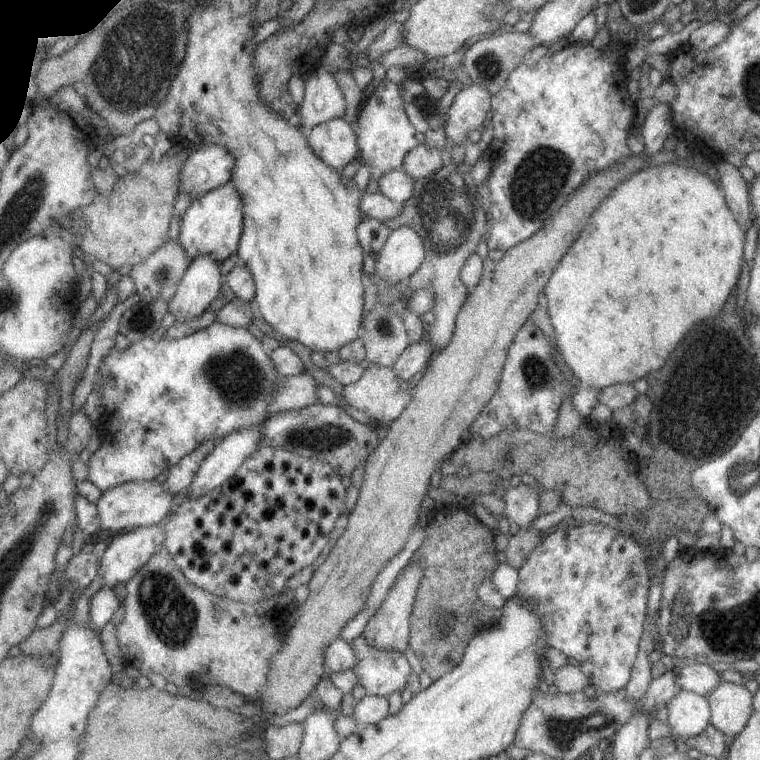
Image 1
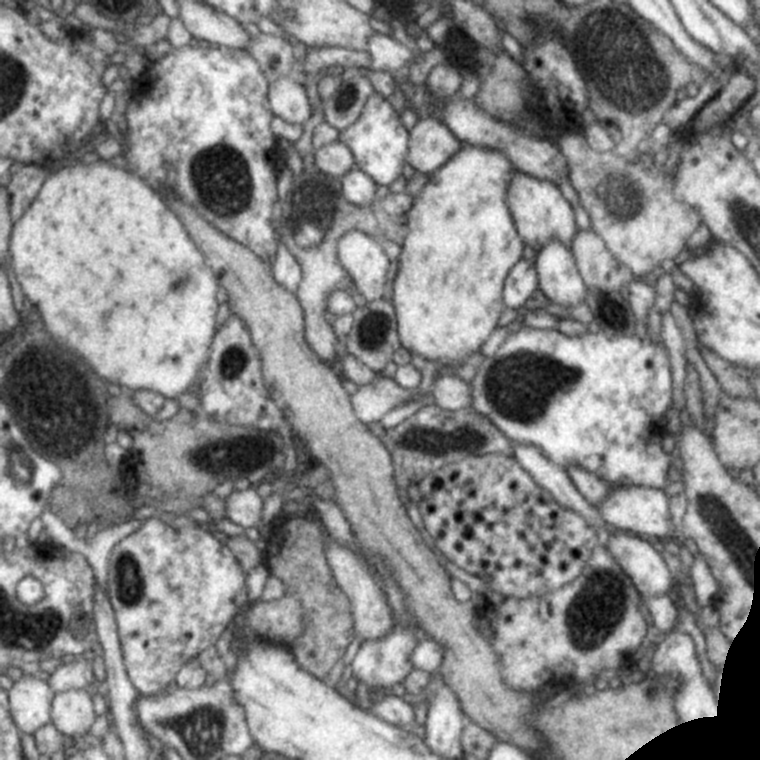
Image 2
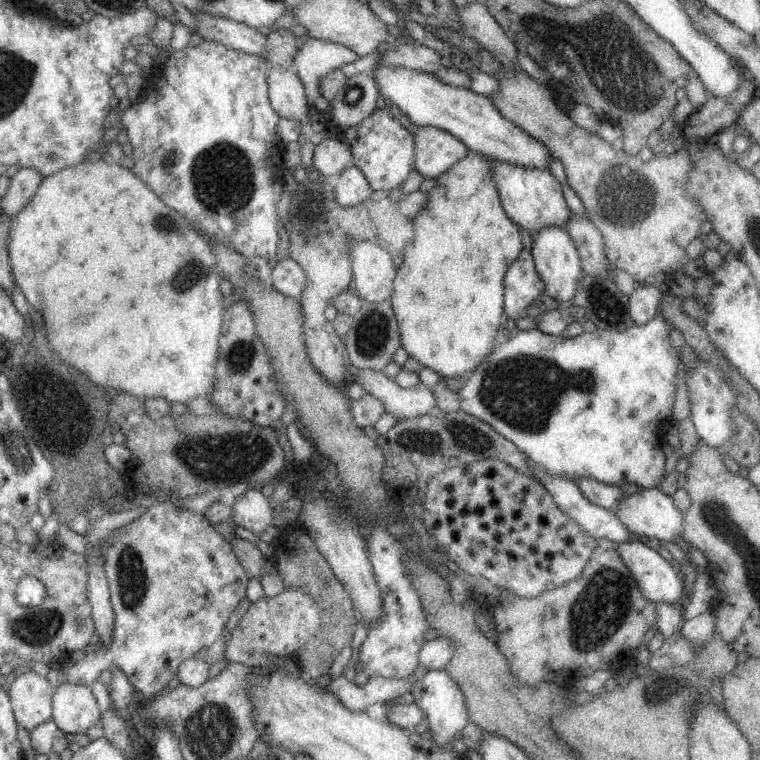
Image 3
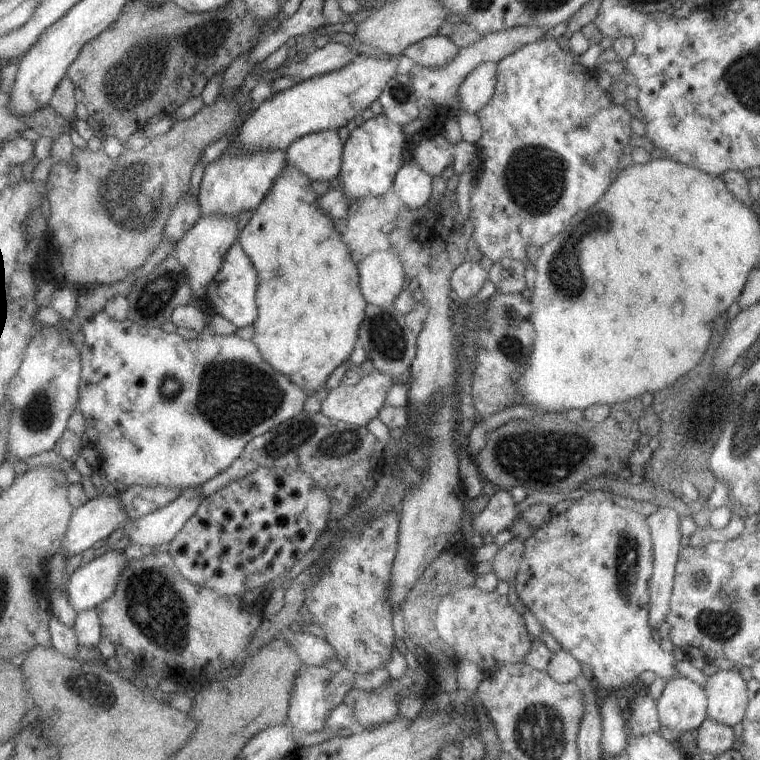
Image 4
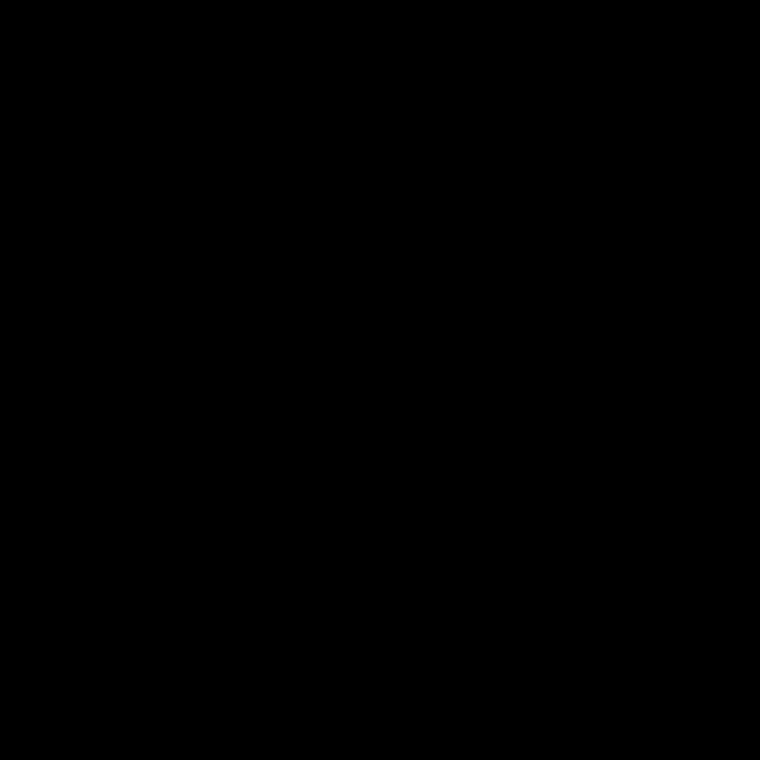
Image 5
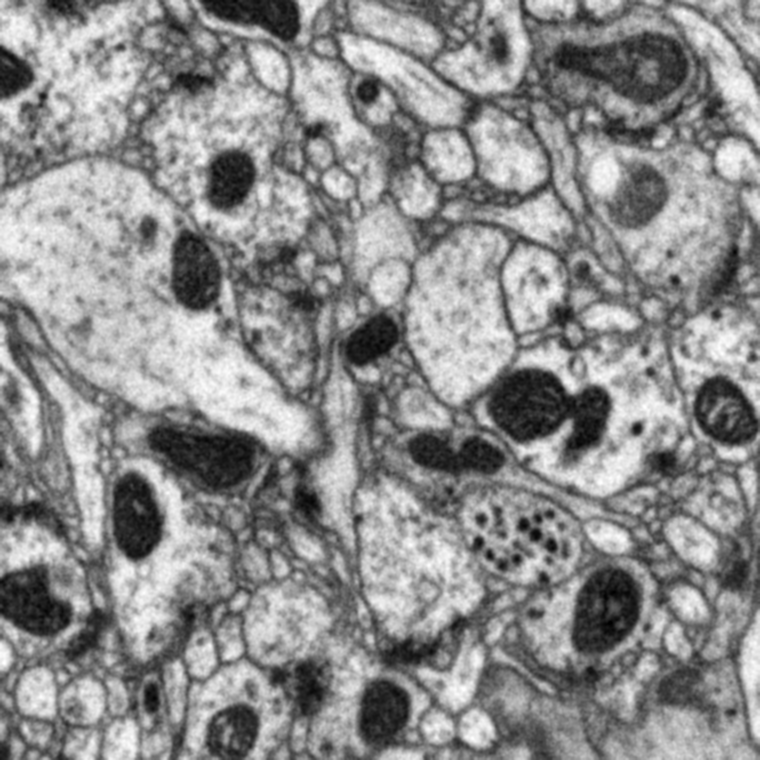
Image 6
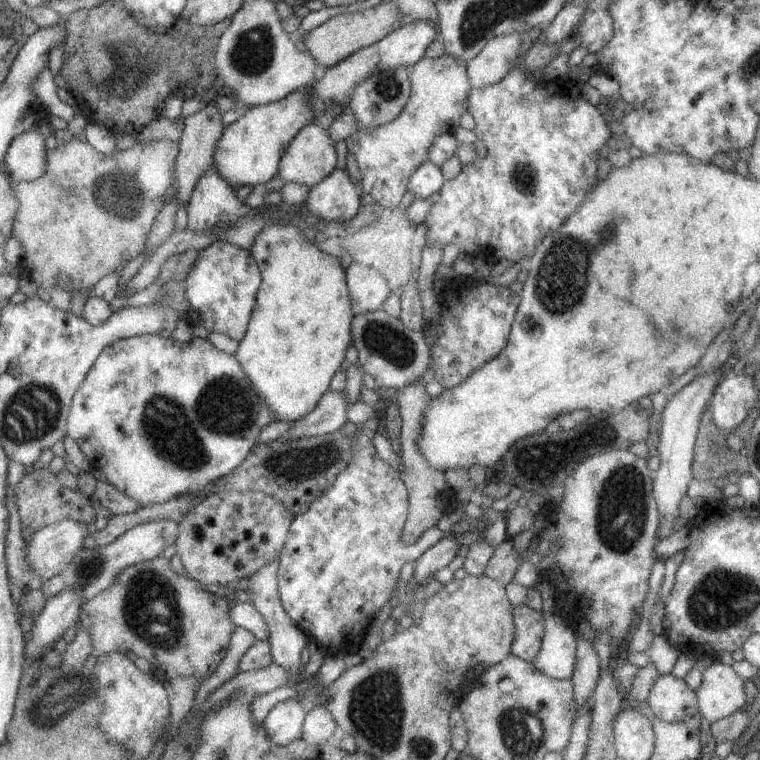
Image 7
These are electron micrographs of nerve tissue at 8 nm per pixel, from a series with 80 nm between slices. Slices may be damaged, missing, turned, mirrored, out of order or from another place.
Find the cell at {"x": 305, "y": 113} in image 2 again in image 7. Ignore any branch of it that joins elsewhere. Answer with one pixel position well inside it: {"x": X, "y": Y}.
{"x": 488, "y": 67}

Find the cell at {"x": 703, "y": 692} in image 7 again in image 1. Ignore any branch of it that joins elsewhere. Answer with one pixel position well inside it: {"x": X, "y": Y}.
{"x": 731, "y": 705}

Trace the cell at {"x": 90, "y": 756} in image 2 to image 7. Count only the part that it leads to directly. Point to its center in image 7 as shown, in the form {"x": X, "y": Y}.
{"x": 633, "y": 733}

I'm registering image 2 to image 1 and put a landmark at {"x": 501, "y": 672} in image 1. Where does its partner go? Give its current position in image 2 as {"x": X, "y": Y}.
{"x": 258, "y": 672}

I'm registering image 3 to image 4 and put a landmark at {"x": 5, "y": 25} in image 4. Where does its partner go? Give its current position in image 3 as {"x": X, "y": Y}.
{"x": 754, "y": 25}

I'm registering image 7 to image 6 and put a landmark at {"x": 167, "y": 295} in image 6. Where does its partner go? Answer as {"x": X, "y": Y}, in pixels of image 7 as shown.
{"x": 592, "y": 295}

